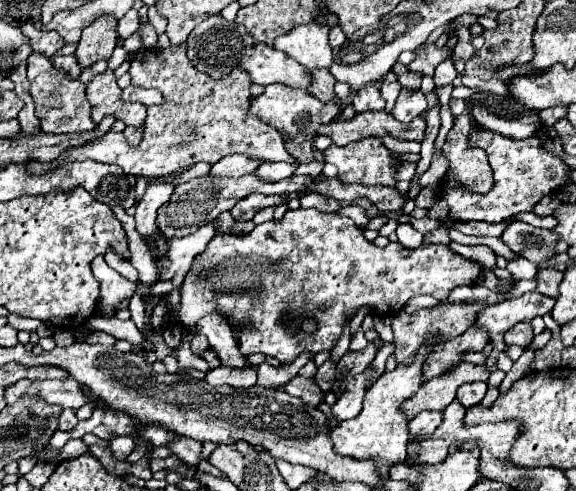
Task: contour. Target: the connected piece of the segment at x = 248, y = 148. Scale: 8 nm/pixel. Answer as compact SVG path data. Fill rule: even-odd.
M187 45L169 47L165 51L159 51L159 49L157 51L145 51L145 53L135 55L135 59L131 63L129 73L131 73L131 79L135 79L135 85L139 85L139 87L155 87L165 97L165 103L147 109L147 121L149 121L149 125L145 127L143 141L137 147L129 147L127 141L125 141L125 137L121 133L109 131L103 137L91 139L89 143L85 143L81 147L75 147L71 153L61 153L51 163L39 163L39 161L29 159L25 163L27 171L31 175L43 175L45 171L53 171L59 165L69 163L69 161L93 159L93 161L99 161L99 163L119 165L125 173L131 173L131 175L137 175L137 177L165 179L165 177L169 177L173 173L185 171L187 167L191 167L191 165L195 165L199 161L217 163L219 159L223 159L227 155L233 155L233 153L243 153L243 155L249 155L249 157L261 159L261 161L289 161L289 163L295 163L295 159L285 151L283 137L279 135L279 131L275 131L267 123L261 123L255 115L249 115L249 99L251 99L251 93L249 93L251 79L249 79L249 75L243 69L233 69L233 73L229 77L215 81L215 79L211 79L209 75L197 71L191 65L191 61L185 55L185 47Z

